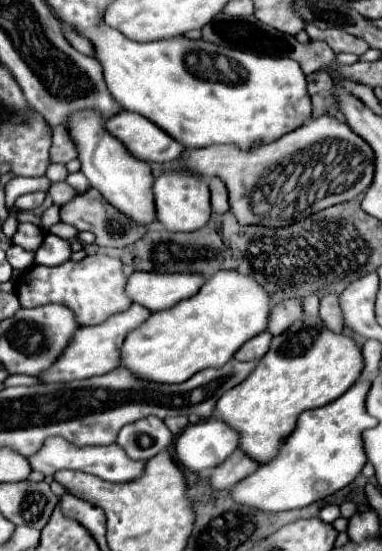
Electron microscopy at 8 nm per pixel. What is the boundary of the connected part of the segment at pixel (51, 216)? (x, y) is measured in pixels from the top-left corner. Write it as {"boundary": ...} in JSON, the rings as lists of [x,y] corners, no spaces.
{"boundary":[[[50,206],[50,208],[42,214],[42,234],[48,234],[50,226],[60,220],[60,218],[58,218],[58,210],[60,210],[58,206]]]}

